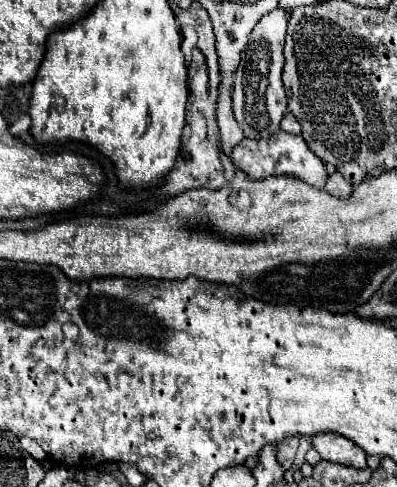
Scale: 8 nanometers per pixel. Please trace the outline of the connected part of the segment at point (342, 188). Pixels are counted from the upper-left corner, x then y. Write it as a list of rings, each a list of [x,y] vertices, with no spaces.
[[[335,172],[335,174],[329,176],[325,190],[329,194],[337,196],[337,198],[349,198],[351,196],[351,184],[343,176],[339,176],[339,172]]]

